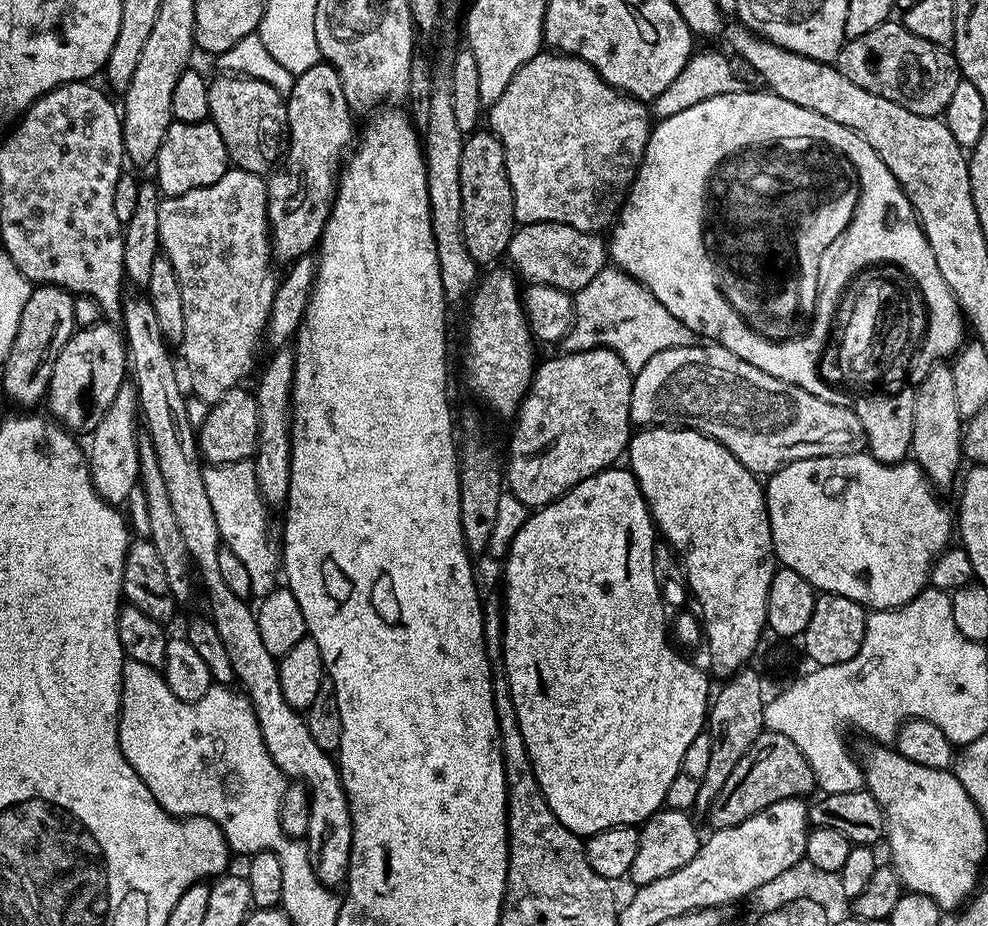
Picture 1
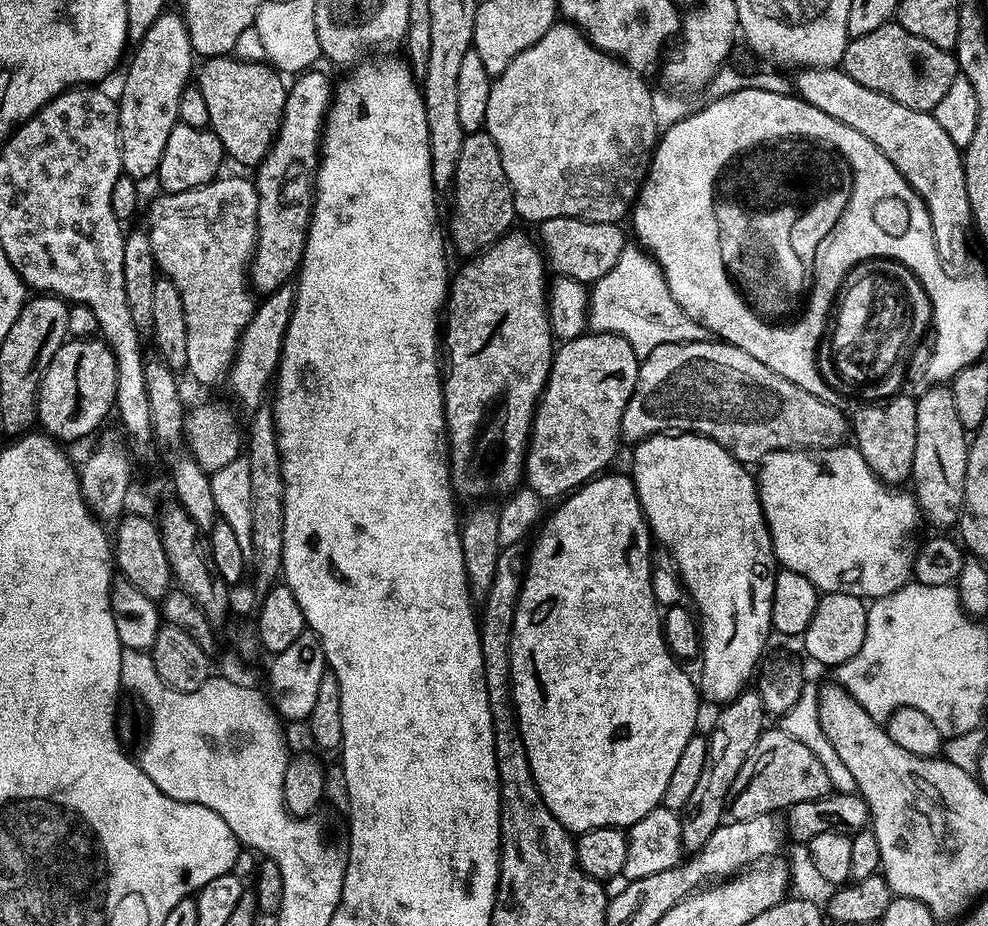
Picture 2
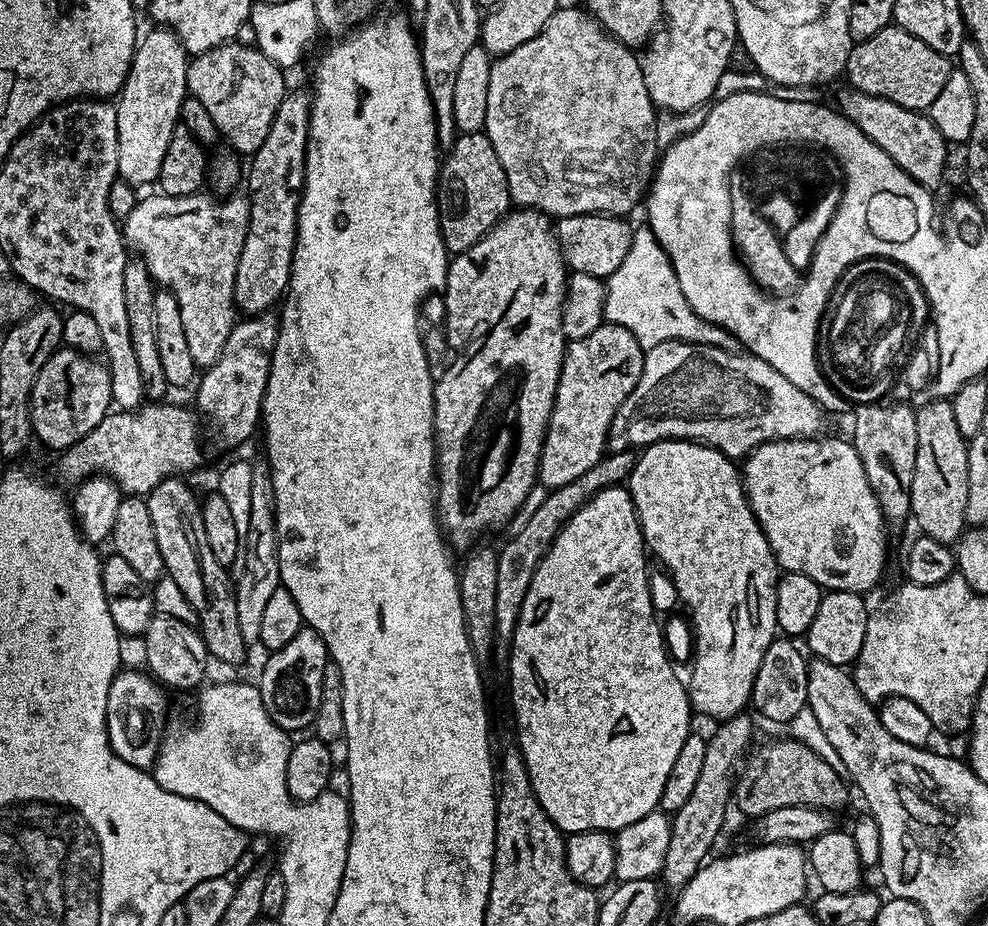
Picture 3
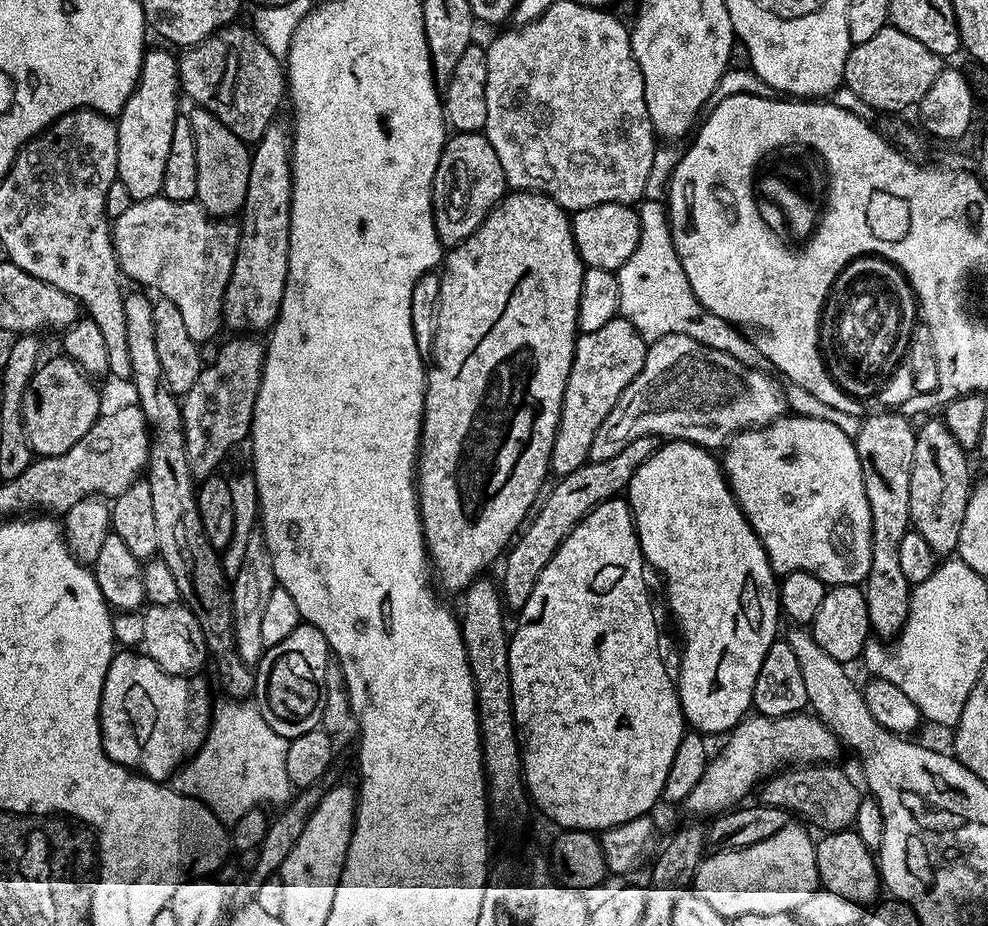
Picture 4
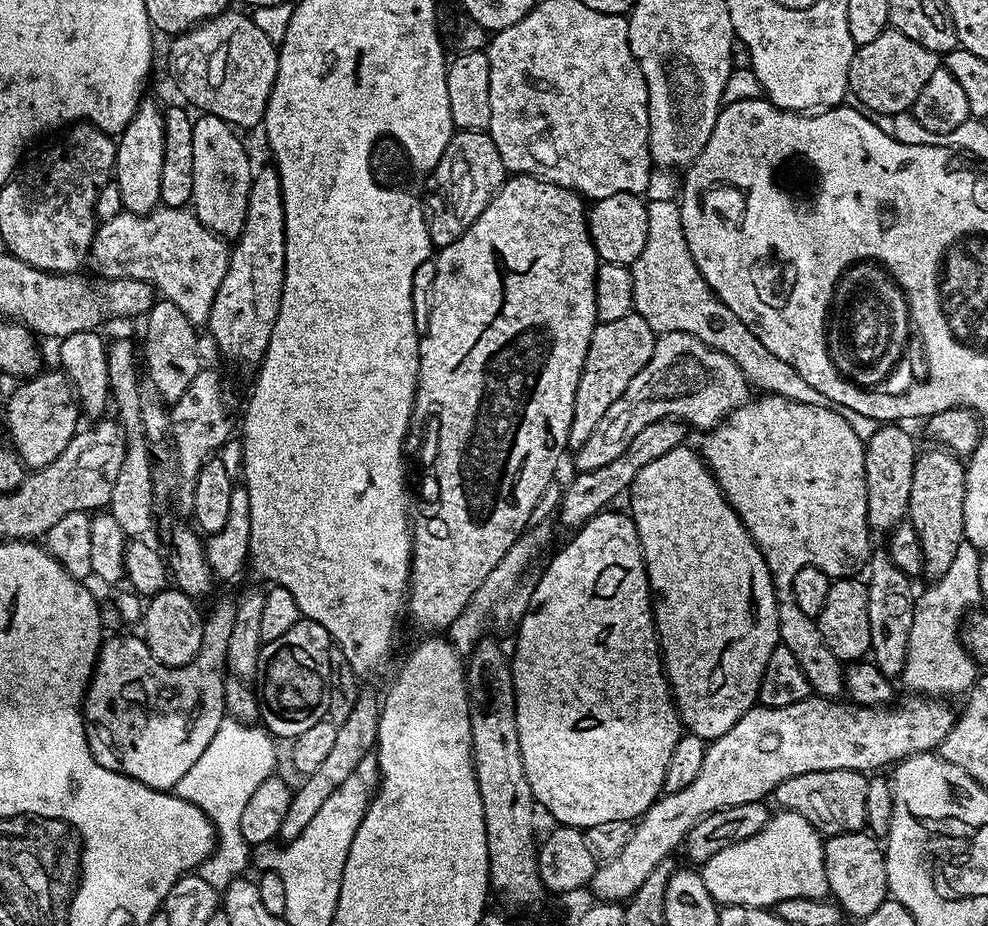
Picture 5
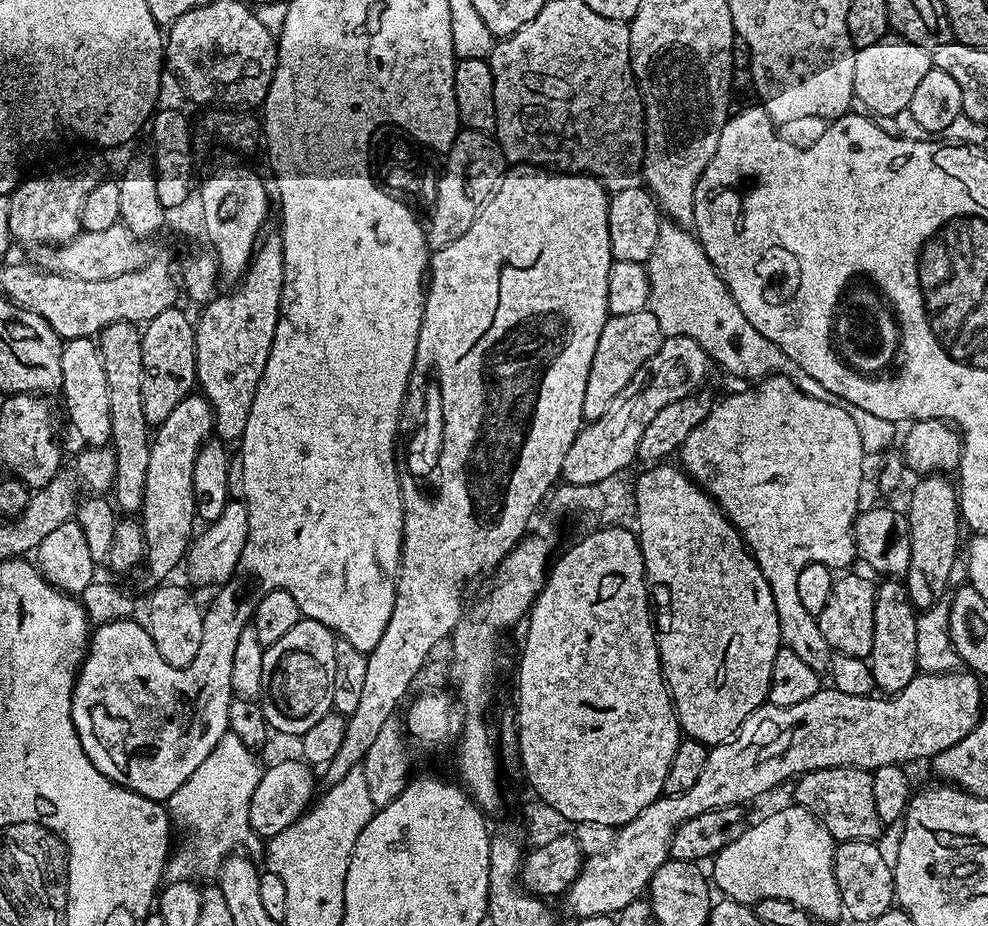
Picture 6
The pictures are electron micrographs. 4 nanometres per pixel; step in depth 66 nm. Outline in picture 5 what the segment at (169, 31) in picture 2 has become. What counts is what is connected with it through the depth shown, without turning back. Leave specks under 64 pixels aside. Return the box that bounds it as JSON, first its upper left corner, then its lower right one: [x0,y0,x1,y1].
[114,99,164,216]

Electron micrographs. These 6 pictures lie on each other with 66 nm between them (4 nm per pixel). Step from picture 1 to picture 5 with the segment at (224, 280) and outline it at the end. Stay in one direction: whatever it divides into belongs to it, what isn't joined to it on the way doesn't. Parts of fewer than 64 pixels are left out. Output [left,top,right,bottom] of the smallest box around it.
[90,206,229,326]

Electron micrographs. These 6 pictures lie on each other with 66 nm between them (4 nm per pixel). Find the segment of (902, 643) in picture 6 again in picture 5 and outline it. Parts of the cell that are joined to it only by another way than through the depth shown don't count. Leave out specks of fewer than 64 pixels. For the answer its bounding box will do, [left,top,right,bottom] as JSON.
[866,551,917,678]

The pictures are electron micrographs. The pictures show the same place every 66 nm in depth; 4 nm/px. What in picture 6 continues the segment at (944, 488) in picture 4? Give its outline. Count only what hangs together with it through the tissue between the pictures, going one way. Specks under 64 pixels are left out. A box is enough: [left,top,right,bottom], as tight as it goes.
[902,474,962,610]

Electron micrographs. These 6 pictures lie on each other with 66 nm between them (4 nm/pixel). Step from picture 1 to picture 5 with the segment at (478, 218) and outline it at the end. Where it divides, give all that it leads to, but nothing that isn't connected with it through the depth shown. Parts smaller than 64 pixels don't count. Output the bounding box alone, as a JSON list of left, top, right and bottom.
[427,131,506,250]

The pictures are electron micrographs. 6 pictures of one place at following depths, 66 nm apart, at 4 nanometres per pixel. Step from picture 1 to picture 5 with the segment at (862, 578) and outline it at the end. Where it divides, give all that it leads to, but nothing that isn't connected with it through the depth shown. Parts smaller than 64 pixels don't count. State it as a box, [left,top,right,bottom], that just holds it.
[698,394,870,594]

